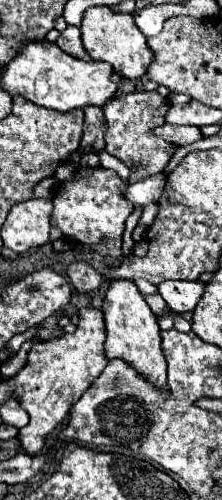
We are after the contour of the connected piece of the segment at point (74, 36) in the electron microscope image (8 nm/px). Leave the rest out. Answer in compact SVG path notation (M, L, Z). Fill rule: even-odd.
M68 26L60 38L56 40L56 44L70 56L74 58L88 58L84 46L82 46L82 38L80 38L80 30L76 26Z

